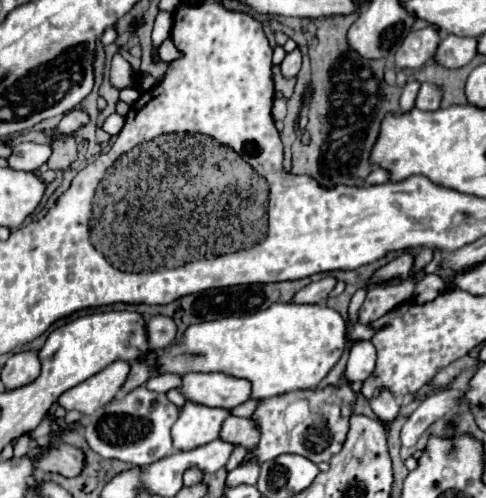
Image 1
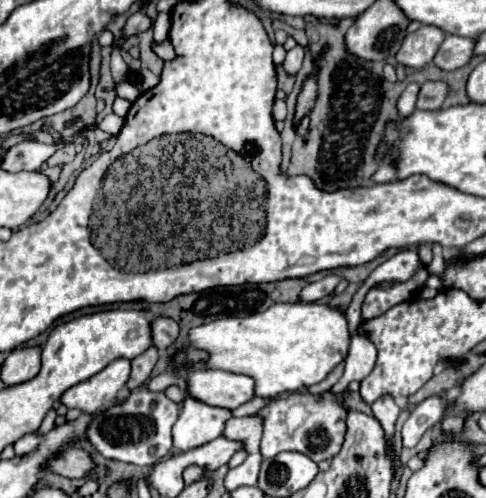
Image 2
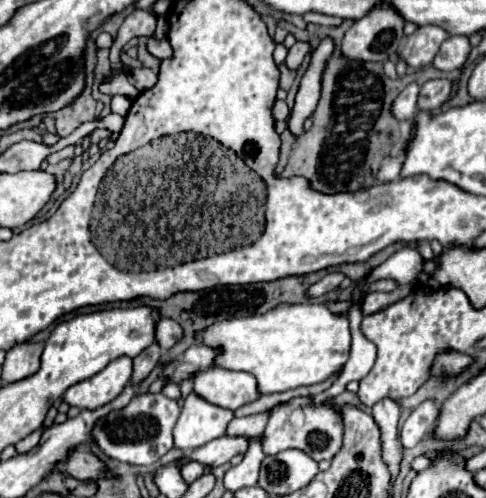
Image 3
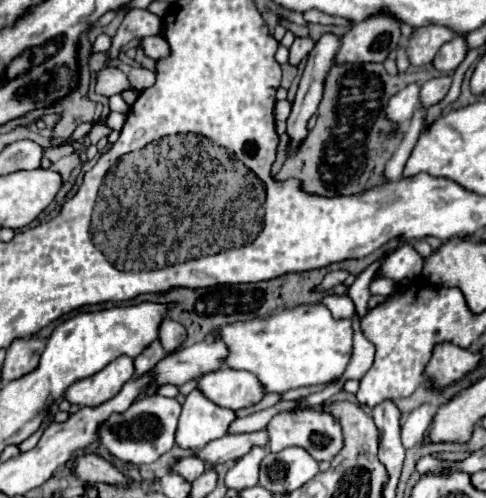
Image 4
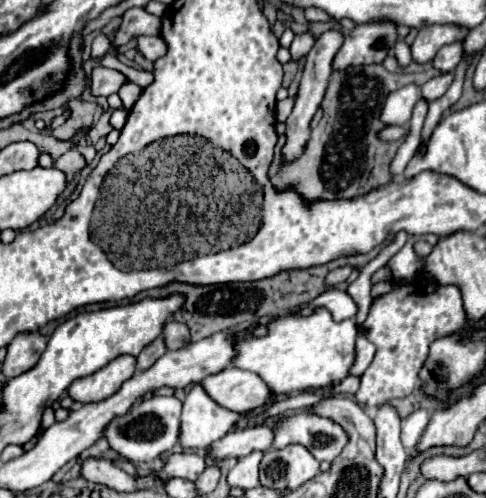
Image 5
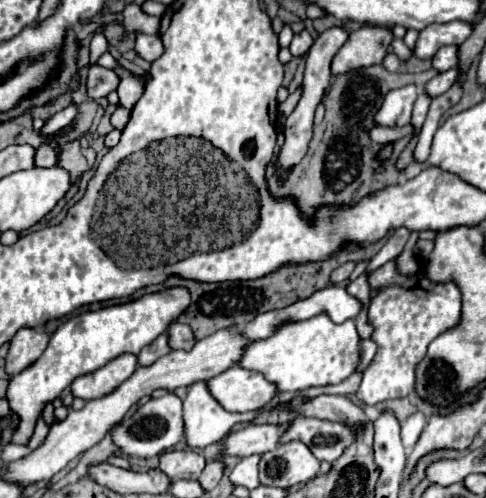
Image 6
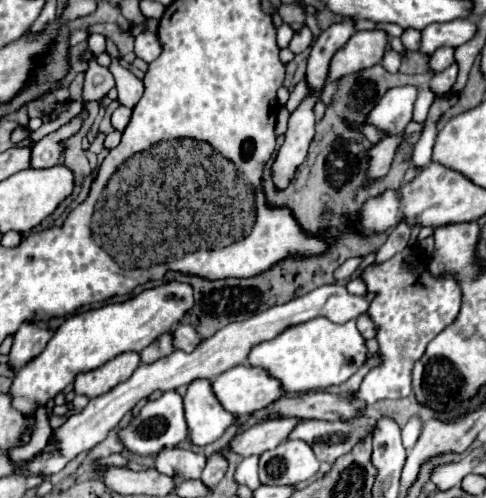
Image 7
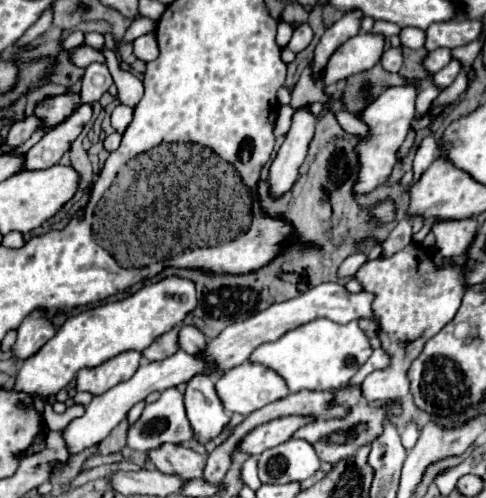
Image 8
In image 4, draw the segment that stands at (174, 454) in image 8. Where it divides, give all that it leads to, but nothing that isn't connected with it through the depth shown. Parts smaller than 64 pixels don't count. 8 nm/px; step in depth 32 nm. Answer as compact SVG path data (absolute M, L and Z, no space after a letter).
M190 454L190 456L184 456L184 458L176 458L176 460L170 464L170 468L172 468L172 472L180 474L184 480L194 482L194 480L206 470L206 464L204 464L198 456Z

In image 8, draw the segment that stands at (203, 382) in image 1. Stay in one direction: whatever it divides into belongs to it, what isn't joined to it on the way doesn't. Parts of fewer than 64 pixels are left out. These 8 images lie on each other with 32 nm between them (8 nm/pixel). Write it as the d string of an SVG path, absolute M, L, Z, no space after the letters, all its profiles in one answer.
M252 362L224 372L222 378L216 380L216 392L226 410L246 416L290 394L288 384L284 384L284 380L276 376L276 372Z

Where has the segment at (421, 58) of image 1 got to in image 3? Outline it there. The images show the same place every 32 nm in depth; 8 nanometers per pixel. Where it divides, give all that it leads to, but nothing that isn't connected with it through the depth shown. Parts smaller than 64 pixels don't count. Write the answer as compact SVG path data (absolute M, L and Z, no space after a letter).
M420 26L412 36L406 38L400 56L414 68L428 66L444 40L448 40L448 32L444 32L442 28Z

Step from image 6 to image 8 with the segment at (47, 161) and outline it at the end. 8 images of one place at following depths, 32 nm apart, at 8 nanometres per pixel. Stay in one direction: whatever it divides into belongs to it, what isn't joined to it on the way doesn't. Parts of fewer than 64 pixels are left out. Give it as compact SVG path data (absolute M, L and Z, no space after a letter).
M82 104L64 124L50 130L36 146L28 150L28 156L24 158L24 170L44 170L58 164L60 158L76 142L84 124L90 118L92 118L92 106Z

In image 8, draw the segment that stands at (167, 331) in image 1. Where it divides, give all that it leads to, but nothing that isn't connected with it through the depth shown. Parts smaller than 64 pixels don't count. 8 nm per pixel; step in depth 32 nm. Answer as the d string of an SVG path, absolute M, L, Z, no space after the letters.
M182 326L180 330L180 348L188 354L192 352L200 352L200 348L204 348L204 340L208 340L198 328L194 326Z

